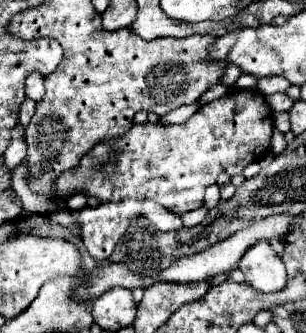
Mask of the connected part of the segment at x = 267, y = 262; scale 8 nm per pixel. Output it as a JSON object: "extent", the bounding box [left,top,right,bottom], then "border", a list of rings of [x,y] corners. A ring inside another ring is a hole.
{"extent":[238,243,286,293],"border":[[[256,243],[238,267],[246,275],[246,283],[262,293],[276,293],[286,283],[286,269],[280,257],[274,255],[270,243]]]}

